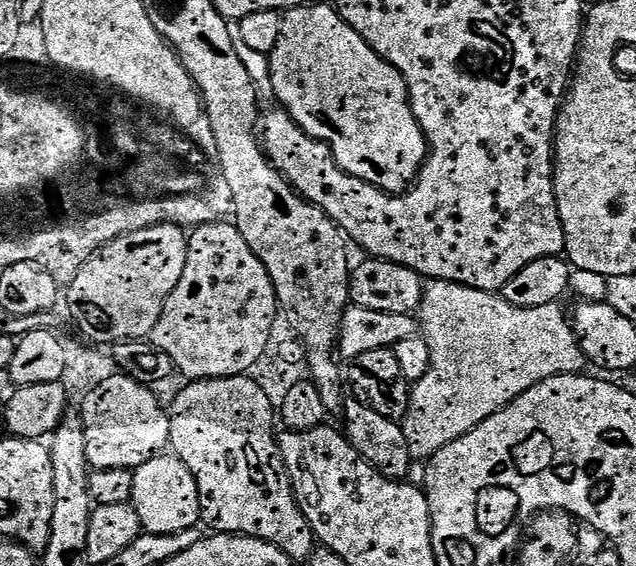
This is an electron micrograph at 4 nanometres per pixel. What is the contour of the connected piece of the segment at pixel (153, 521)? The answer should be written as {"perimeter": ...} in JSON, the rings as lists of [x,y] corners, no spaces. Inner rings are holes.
{"perimeter":[[[159,454],[153,456],[148,462],[144,462],[138,468],[133,469],[134,485],[130,500],[133,503],[136,514],[142,520],[142,527],[151,536],[156,534],[176,534],[180,530],[188,530],[199,523],[202,507],[198,497],[196,478],[192,478],[192,470],[184,466],[184,462],[173,454]]]}

